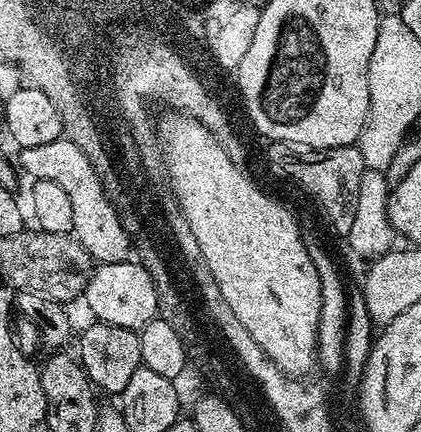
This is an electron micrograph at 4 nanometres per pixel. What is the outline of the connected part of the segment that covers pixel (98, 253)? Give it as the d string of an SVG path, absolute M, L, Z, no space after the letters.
M60 136L49 144L37 144L37 148L22 148L18 153L17 166L22 173L24 170L35 182L50 180L68 194L73 204L73 237L84 246L96 263L126 262L132 257L131 238L122 228L117 212L106 198L101 182L84 152L68 138Z

